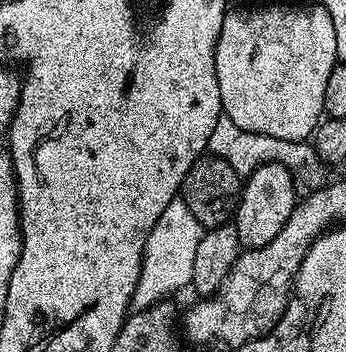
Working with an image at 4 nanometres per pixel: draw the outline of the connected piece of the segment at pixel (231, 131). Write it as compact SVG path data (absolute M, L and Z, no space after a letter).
M222 114L215 122L215 130L211 130L208 151L212 155L223 158L242 178L247 178L259 166L278 164L286 168L293 179L293 187L308 194L324 188L330 183L330 169L318 158L317 153L305 142L290 142L283 138L271 138L267 134L255 134L251 130L243 130Z

